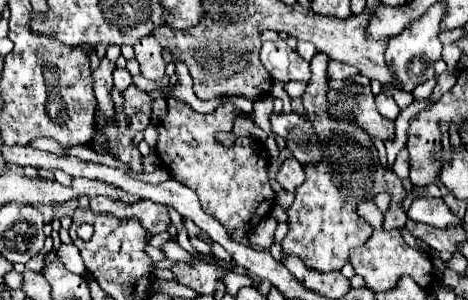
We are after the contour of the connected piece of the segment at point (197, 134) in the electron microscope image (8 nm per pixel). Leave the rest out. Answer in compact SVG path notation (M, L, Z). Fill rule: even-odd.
M168 99L168 113L166 113L166 127L158 127L158 157L164 163L164 167L172 173L172 177L176 181L180 181L182 185L190 187L198 199L202 209L212 215L216 221L220 221L220 225L228 231L234 229L244 229L246 233L252 231L254 225L258 225L258 221L270 211L272 203L274 203L274 191L270 187L270 179L268 179L268 153L264 149L264 145L256 139L250 137L238 137L234 147L222 147L216 141L216 133L220 131L232 131L234 119L240 115L240 109L236 109L234 105L226 103L222 107L218 107L214 113L208 115L194 115L194 109L188 107L186 103L178 101L178 99Z

